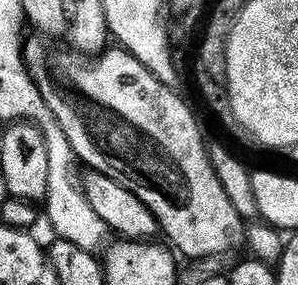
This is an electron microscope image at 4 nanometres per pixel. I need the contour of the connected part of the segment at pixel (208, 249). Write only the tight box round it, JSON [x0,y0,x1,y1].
[22,36,244,260]

